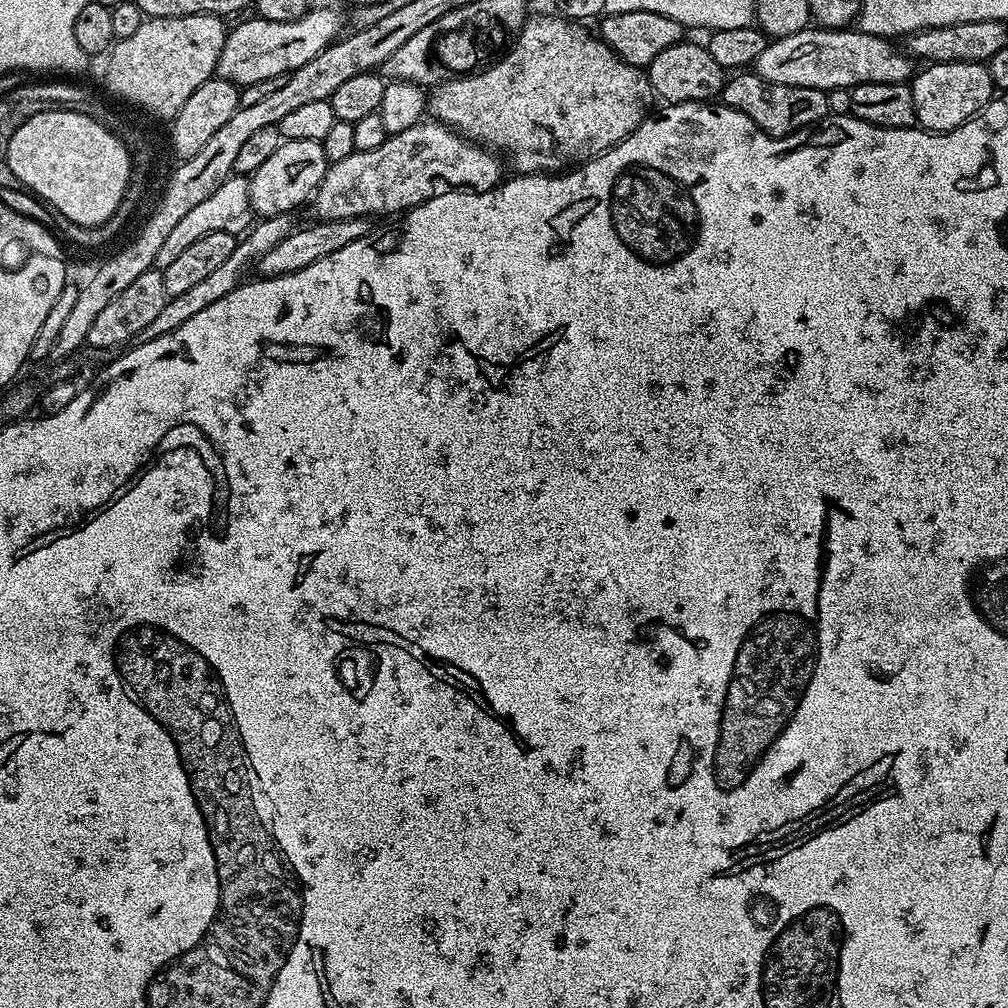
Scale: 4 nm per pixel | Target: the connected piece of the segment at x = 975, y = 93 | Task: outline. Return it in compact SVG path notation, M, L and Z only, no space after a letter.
M942 62L928 64L913 75L910 83L914 94L914 114L925 132L949 132L976 116L994 98L987 63Z

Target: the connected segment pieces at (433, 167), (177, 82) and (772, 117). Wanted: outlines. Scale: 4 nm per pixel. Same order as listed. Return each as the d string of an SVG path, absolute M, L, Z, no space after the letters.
M421 122L410 126L410 130L393 132L378 150L355 151L350 158L328 165L322 182L316 187L314 205L316 216L322 220L349 220L350 218L373 218L372 216L392 216L403 214L409 208L416 208L438 194L451 192L491 192L501 183L501 157L489 149L474 144L454 129L439 122Z
M190 14L189 16L153 16L146 18L138 31L130 34L130 38L122 38L113 43L107 53L108 88L116 96L121 96L125 105L131 106L141 113L149 112L152 116L171 118L182 110L186 98L202 86L202 82L213 79L216 63L222 54L222 46L226 42L229 29L224 28L225 21L218 16L206 14Z
M752 70L737 71L725 79L722 102L727 108L746 114L746 118L750 118L750 122L754 122L754 126L758 126L768 136L789 136L801 132L829 115L826 92L806 86L782 86L766 82Z

